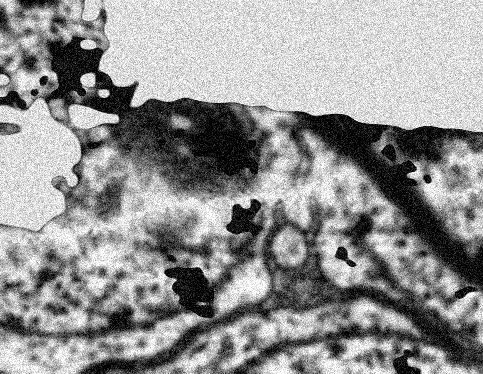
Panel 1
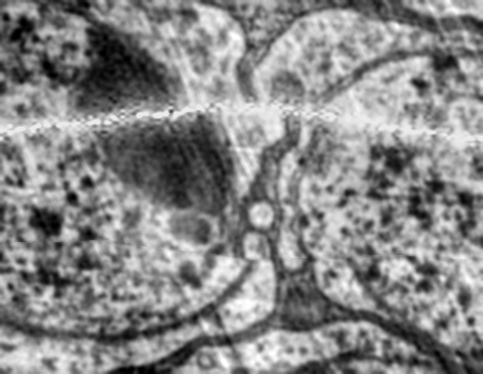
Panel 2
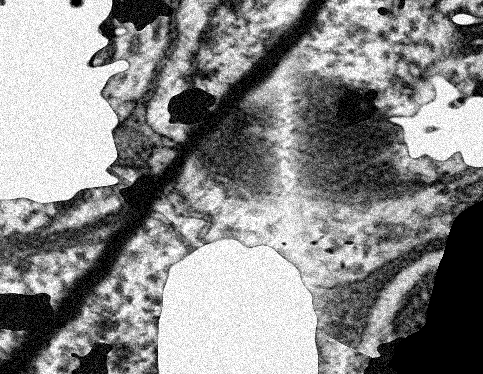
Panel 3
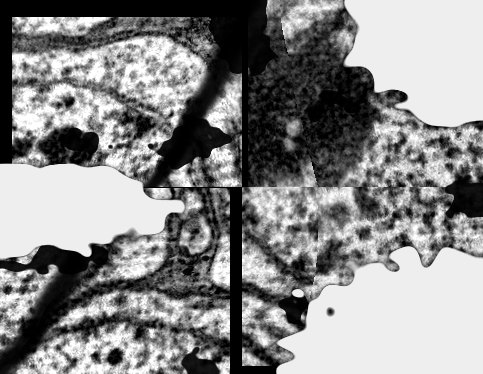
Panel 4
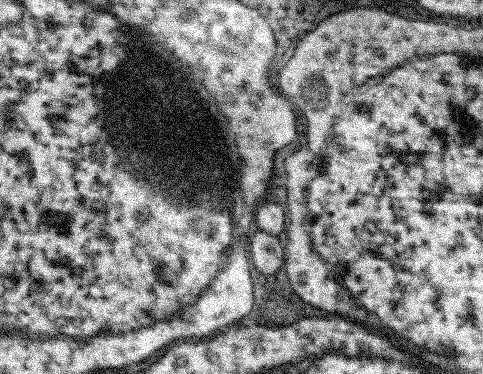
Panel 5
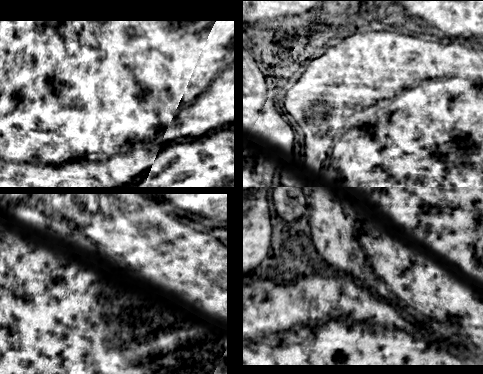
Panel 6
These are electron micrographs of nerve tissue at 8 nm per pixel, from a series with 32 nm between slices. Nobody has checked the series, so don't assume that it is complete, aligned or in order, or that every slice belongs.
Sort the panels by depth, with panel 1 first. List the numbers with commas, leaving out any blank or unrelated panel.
1, 3, 4, 6, 5, 2

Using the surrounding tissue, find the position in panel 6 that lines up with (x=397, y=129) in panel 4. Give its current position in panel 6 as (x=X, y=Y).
(x=62, y=306)

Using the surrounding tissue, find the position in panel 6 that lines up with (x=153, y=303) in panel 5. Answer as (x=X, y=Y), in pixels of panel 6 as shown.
(x=132, y=130)

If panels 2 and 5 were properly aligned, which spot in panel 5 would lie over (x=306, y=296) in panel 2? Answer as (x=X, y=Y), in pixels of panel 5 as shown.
(x=279, y=296)

